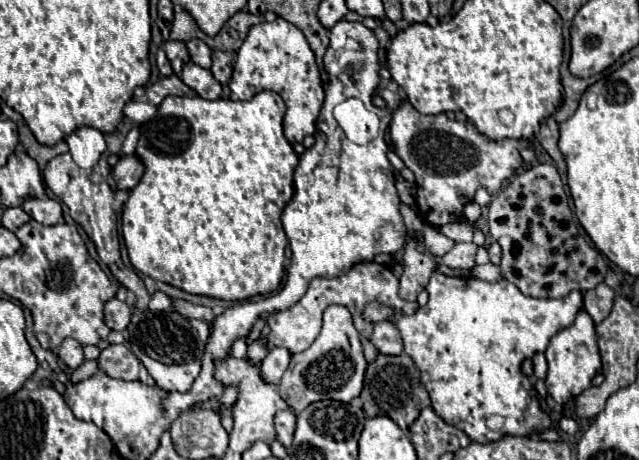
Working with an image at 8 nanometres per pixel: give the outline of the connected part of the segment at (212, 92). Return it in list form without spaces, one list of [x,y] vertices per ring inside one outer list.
[[[193,62],[185,64],[183,72],[181,72],[181,80],[191,88],[195,90],[201,98],[207,98],[207,100],[217,100],[221,98],[221,92],[223,92],[223,86],[213,78],[211,70],[207,68],[201,68]]]

